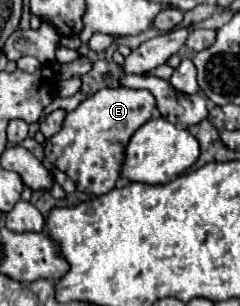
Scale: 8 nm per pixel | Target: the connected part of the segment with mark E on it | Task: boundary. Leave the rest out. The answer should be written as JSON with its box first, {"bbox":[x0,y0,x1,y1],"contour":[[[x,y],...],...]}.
{"bbox":[44,89,156,195],"contour":[[[100,89],[66,115],[62,131],[58,131],[46,141],[44,155],[76,183],[78,191],[88,191],[90,195],[104,195],[116,187],[116,181],[122,173],[128,141],[150,119],[154,103],[156,101],[152,93],[144,89]]]}

